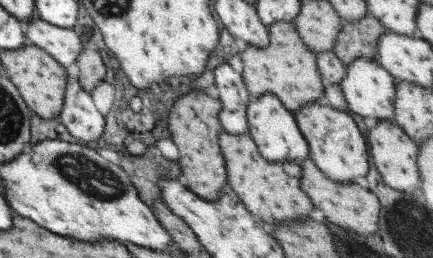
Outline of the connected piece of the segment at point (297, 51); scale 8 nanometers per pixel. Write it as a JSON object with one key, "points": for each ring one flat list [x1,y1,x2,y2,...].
{"points":[[274,22,267,27,268,46,256,48,246,45,241,52,241,80,248,94,258,98,264,93,273,94,285,106,286,110,296,113,302,106,314,101,322,101,321,75,316,67,315,53,298,37,292,22]]}

